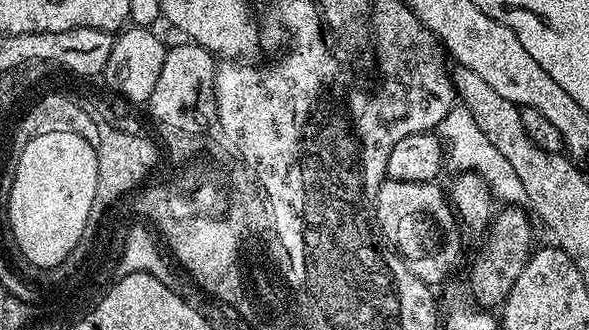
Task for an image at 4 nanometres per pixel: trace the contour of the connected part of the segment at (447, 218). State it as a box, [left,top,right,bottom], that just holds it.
[374,178,462,286]

